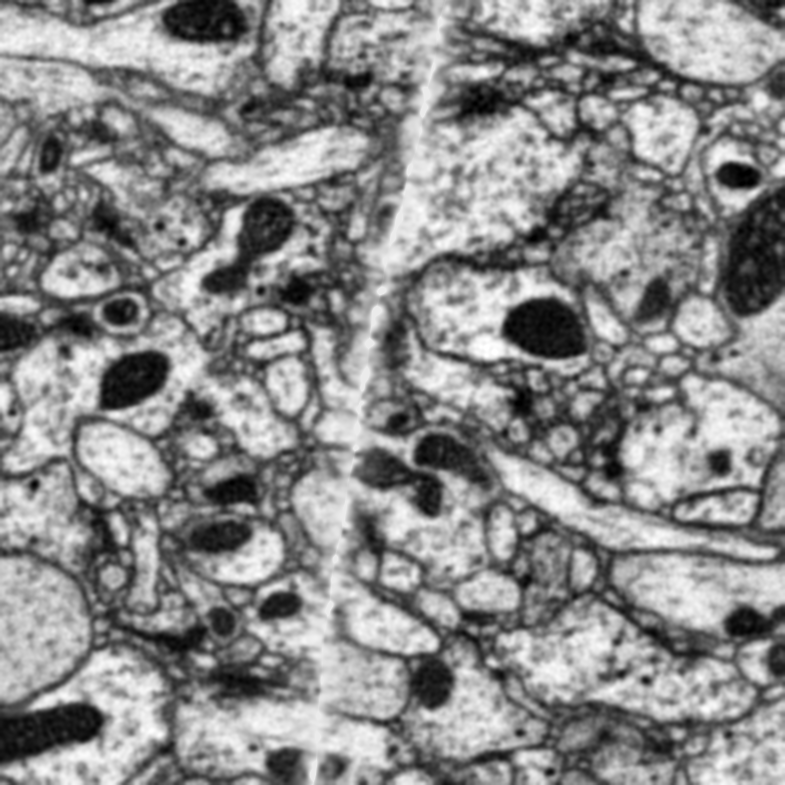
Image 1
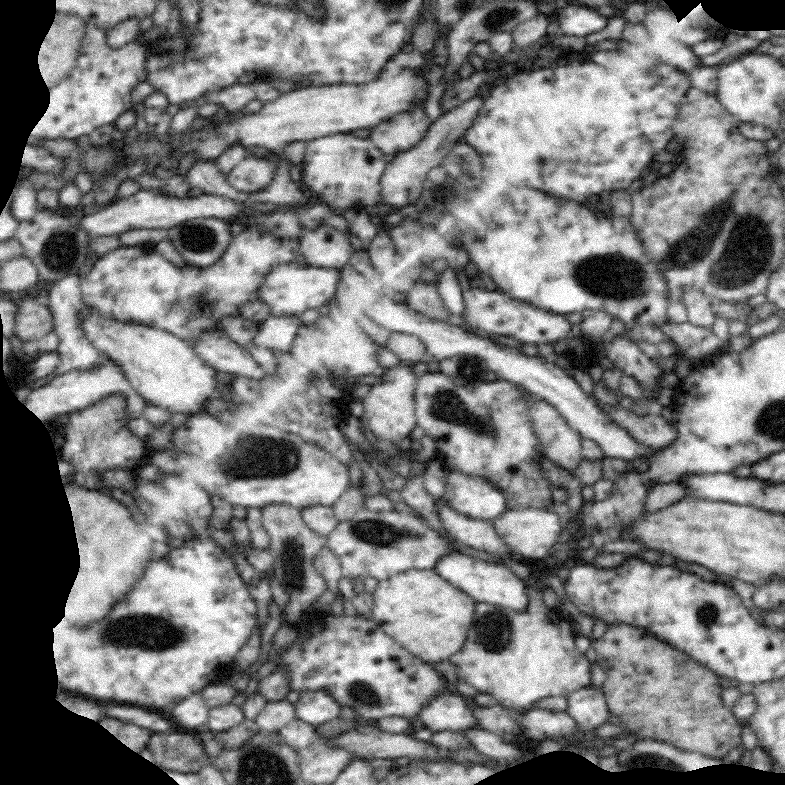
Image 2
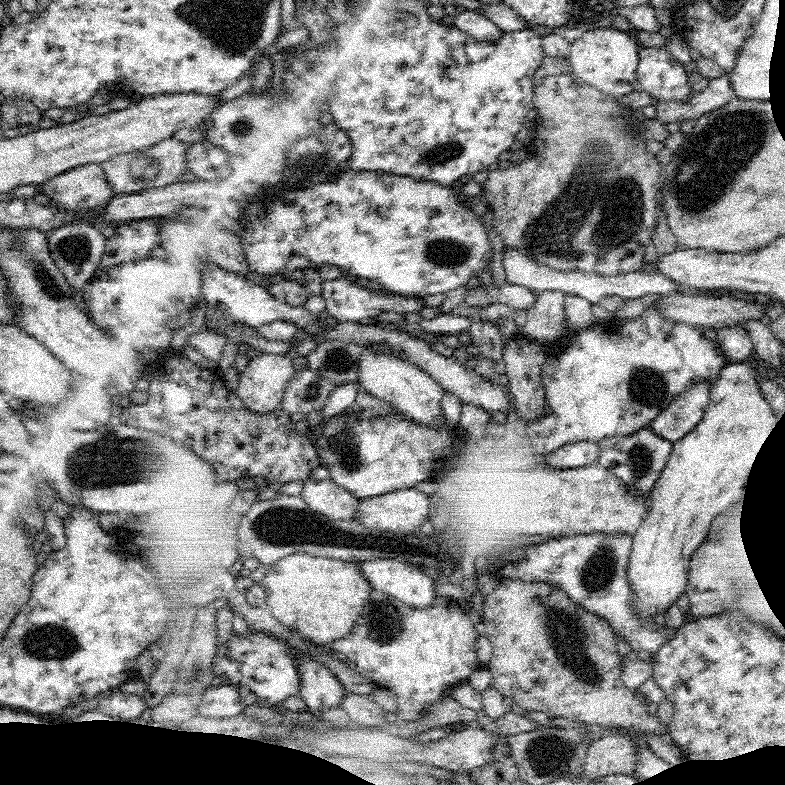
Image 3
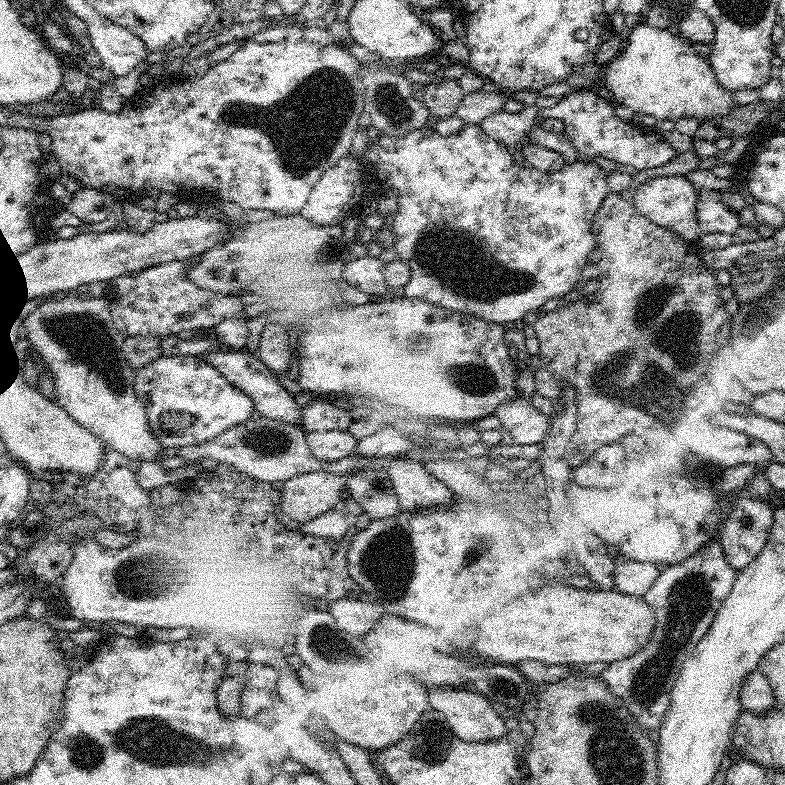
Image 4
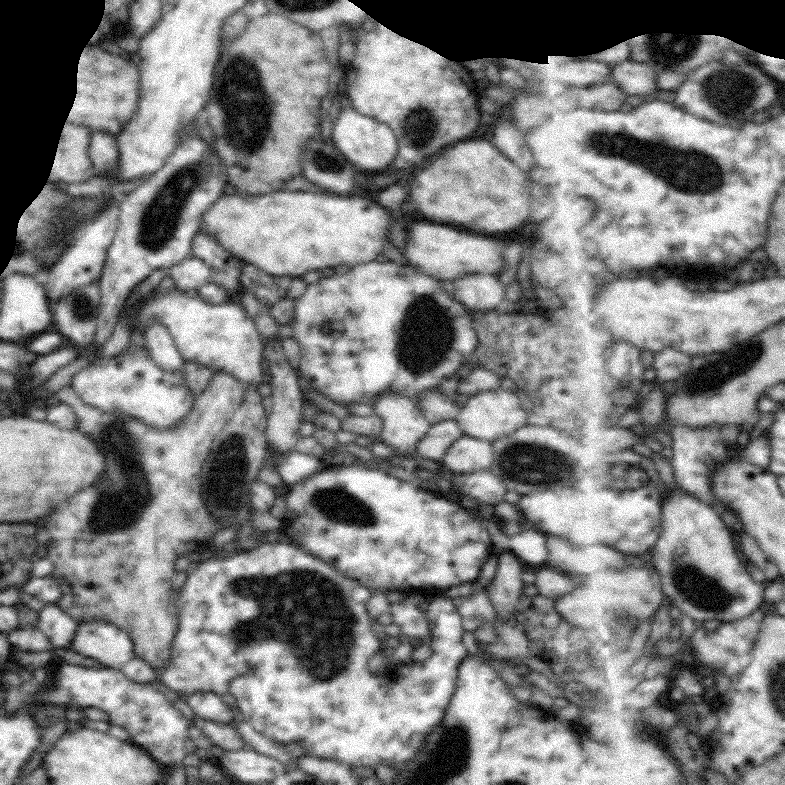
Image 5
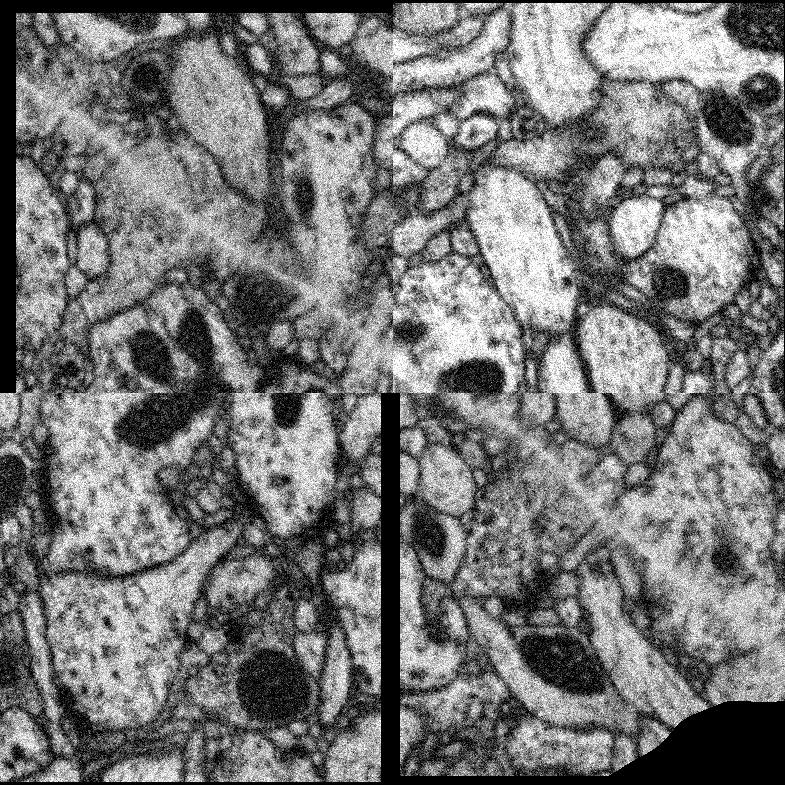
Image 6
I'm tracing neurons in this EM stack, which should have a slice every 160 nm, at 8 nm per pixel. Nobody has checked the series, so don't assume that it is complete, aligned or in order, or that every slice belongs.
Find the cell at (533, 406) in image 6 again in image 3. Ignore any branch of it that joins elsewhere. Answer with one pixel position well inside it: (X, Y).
(324, 496)

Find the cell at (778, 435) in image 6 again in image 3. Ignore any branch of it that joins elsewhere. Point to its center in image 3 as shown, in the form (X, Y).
(174, 711)

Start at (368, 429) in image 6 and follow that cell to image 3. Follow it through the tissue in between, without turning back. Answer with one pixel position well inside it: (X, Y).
(390, 379)

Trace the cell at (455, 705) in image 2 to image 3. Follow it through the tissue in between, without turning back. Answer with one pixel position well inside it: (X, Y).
(321, 689)

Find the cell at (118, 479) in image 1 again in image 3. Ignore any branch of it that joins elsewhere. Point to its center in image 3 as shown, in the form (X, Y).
(19, 366)

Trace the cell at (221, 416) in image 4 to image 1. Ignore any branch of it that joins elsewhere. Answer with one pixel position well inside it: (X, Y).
(294, 341)

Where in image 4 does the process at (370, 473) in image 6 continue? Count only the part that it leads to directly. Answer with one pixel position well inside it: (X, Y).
(328, 447)

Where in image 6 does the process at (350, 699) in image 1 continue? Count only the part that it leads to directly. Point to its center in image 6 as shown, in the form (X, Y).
(628, 365)

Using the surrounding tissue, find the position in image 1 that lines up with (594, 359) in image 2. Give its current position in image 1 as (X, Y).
(517, 412)

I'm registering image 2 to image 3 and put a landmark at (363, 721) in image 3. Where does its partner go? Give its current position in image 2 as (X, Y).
(465, 734)

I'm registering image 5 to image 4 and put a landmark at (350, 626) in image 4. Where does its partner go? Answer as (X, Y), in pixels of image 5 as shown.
(473, 269)

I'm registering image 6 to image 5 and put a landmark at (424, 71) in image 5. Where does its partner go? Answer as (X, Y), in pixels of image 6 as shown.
(714, 266)

